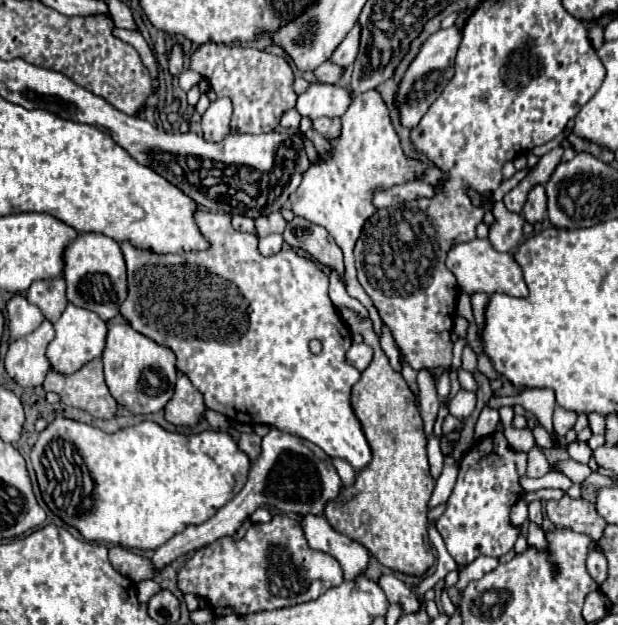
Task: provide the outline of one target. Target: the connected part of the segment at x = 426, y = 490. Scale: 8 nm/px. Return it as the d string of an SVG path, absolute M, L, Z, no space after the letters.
M341 308L339 312L351 332L361 332L365 342L375 350L373 362L363 370L361 380L351 392L351 404L363 424L363 432L373 450L373 460L357 474L351 488L341 488L339 500L327 504L325 518L333 530L369 548L369 552L387 568L409 576L425 576L435 562L427 548L427 504L435 488L435 478L429 472L427 438L417 396L407 386L405 378L391 368L387 354L379 346L373 322L361 320L347 308Z

